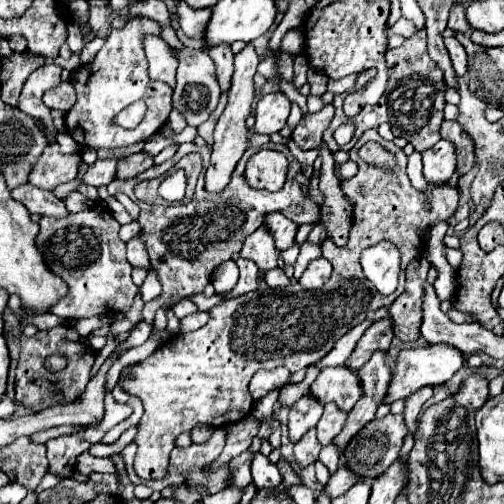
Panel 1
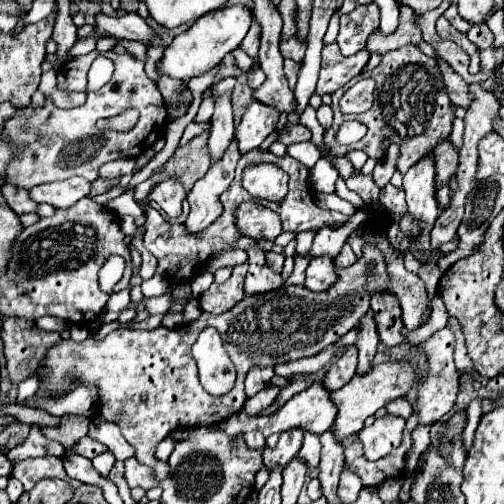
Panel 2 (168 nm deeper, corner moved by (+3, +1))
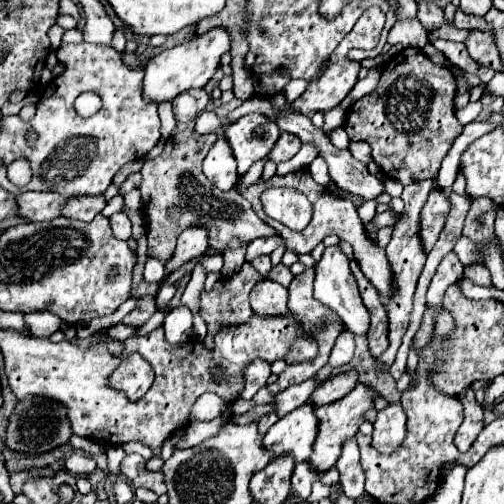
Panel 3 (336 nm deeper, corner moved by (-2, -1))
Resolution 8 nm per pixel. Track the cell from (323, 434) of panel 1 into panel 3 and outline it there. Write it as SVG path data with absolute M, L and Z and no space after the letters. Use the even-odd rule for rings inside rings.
M304 461L304 463L294 467L294 473L292 473L292 491L298 493L302 499L308 499L310 487L312 487L312 483L316 479L318 479L318 473L310 467L308 461Z

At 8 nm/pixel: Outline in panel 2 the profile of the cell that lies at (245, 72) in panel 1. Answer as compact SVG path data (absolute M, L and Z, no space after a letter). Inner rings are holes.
M235 139L231 141L231 147L223 153L223 159L219 163L213 163L209 171L199 179L191 193L187 195L189 201L189 217L185 219L189 233L199 233L207 225L211 225L223 211L221 195L227 191L227 187L233 181L235 165L239 159L239 147L235 147Z

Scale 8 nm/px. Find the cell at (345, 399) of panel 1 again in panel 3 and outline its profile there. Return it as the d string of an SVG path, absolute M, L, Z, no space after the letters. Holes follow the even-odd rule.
M304 403L292 413L280 417L264 435L262 445L272 453L272 459L292 453L294 463L300 463L310 457L316 431L318 419L314 415L314 407Z

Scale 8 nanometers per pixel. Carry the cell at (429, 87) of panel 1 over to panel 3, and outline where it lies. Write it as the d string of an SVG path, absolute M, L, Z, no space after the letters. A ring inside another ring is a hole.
M408 47L382 67L378 87L350 107L344 129L350 141L366 141L372 147L372 159L386 177L398 179L402 185L436 179L442 159L462 133L462 125L454 117L454 95L452 71L432 63L420 49Z

